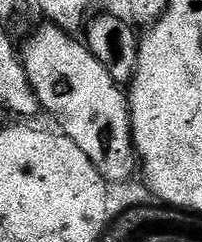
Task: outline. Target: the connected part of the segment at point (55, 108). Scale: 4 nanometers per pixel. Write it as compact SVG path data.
M42 23L23 45L21 43L20 58L36 99L45 112L54 116L62 136L72 139L72 143L92 159L96 171L100 171L106 181L129 182L126 180L140 169L130 126L130 103L123 86L108 75L108 67L104 67L77 36L49 23Z

